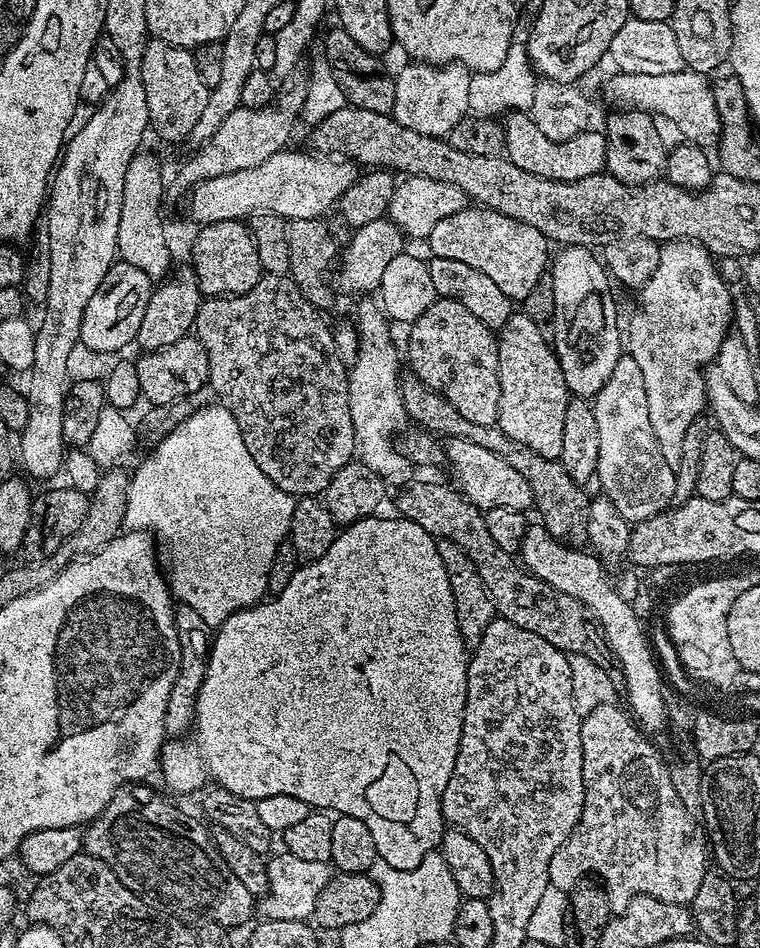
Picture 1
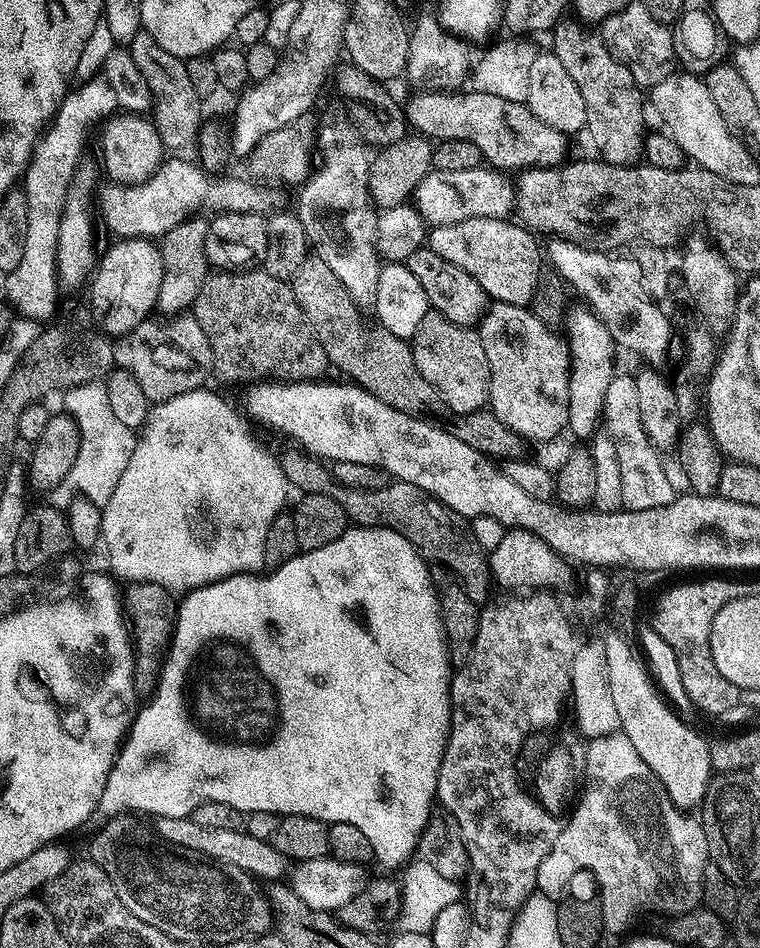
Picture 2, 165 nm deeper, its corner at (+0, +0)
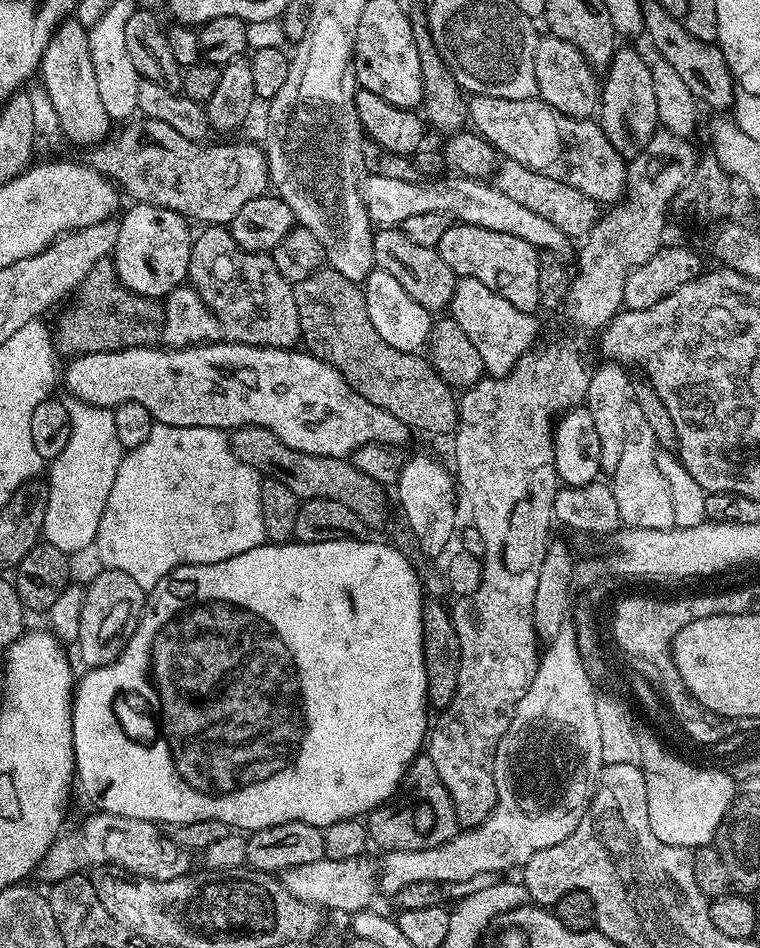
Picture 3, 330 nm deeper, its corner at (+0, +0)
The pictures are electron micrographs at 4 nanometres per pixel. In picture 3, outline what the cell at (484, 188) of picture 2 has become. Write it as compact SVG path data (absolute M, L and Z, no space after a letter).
M505 159L497 167L494 183L498 190L502 190L502 194L514 198L514 202L518 202L521 206L534 210L534 214L547 218L569 238L587 237L597 222L598 205L589 196L582 194L582 190L574 190L574 186L566 186L566 182L558 182L558 178L546 178L546 174L538 174L513 160Z

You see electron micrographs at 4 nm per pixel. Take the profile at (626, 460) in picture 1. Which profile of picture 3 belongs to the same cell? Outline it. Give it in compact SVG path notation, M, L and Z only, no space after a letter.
M629 402L626 406L625 429L626 443L622 450L622 459L618 462L618 470L614 470L610 477L621 521L627 527L642 530L675 528L670 489L666 486L666 480L662 478L656 461L658 445L646 417L642 415L642 410L638 410L635 402Z

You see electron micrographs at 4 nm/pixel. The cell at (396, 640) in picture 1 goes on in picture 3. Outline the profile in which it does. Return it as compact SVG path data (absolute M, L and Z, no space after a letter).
M353 538L350 540L327 540L317 544L301 544L289 542L286 544L273 544L265 542L259 544L254 550L246 550L246 554L238 554L234 558L226 558L222 562L213 564L183 564L174 571L162 577L147 593L144 601L144 612L140 615L138 626L134 634L128 638L128 644L124 647L124 653L112 664L101 668L93 668L85 671L84 677L79 677L74 688L72 701L72 749L76 759L75 779L78 788L88 795L88 800L99 811L118 814L126 818L142 818L150 820L154 824L167 826L170 824L189 824L190 822L202 822L203 820L217 820L226 822L229 829L243 830L251 834L260 828L278 826L286 822L306 822L323 830L334 822L354 820L363 817L372 811L391 801L395 797L404 773L407 772L413 760L421 755L426 744L426 737L430 732L430 705L428 703L428 683L426 682L426 662L424 661L424 631L422 630L422 610L426 593L420 589L420 576L416 568L396 549L388 544L379 544L373 538Z

